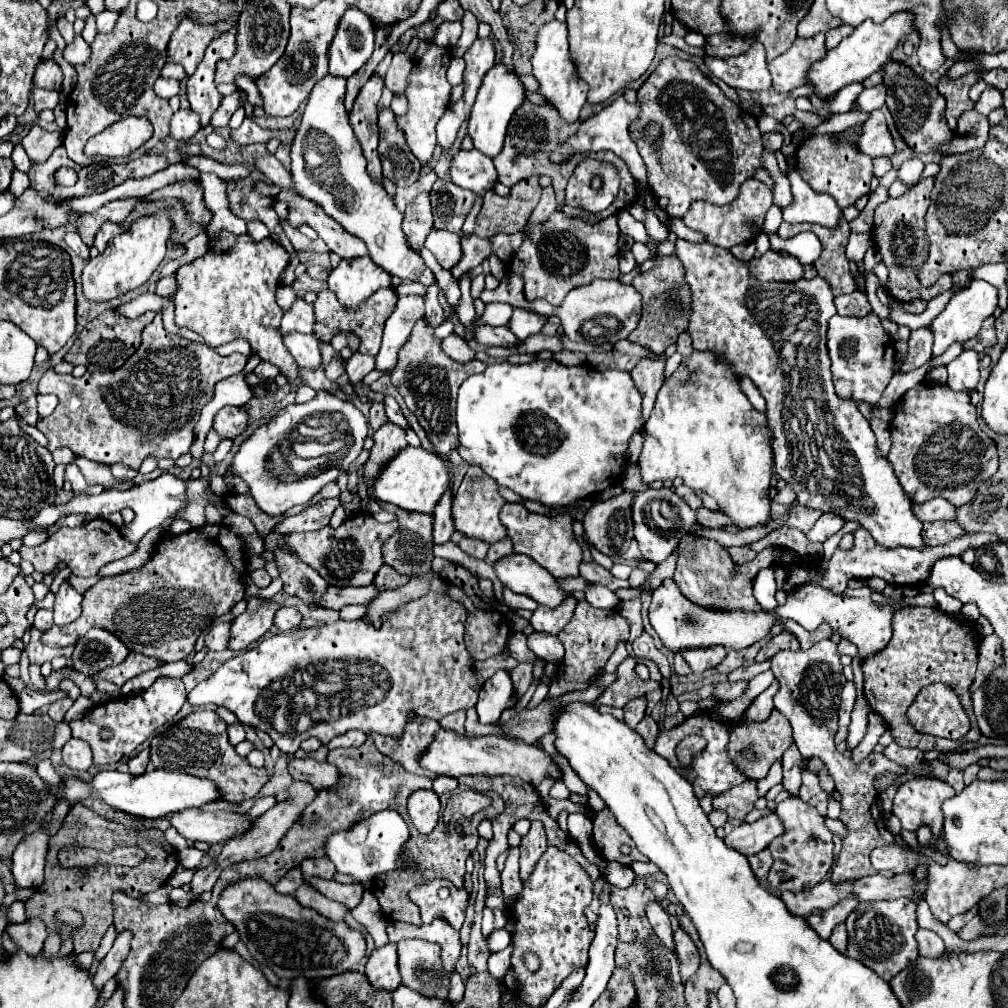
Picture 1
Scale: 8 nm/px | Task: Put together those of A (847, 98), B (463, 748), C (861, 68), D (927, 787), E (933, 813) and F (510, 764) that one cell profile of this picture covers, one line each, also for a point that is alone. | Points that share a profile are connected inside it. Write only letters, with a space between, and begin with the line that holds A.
A
B F
C
D E

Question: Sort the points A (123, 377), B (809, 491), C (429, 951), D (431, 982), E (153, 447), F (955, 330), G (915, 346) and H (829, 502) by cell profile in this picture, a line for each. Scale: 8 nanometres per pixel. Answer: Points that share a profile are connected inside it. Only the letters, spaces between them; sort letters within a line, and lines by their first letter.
A E
B H
C D
F
G

